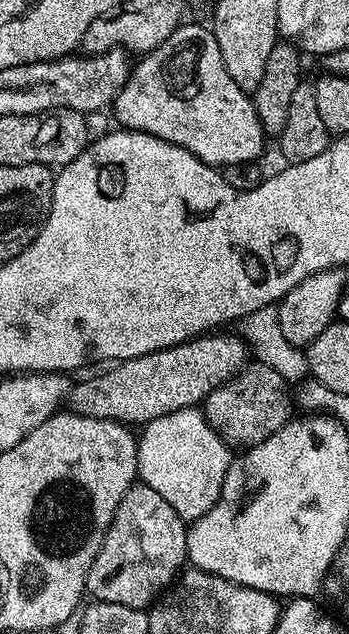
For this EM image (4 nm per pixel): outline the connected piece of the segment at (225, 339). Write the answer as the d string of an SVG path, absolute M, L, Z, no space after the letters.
M203 334L140 358L119 360L107 372L71 383L67 409L84 418L116 420L127 426L141 426L170 414L172 410L201 405L222 384L247 366L248 345L241 335Z

